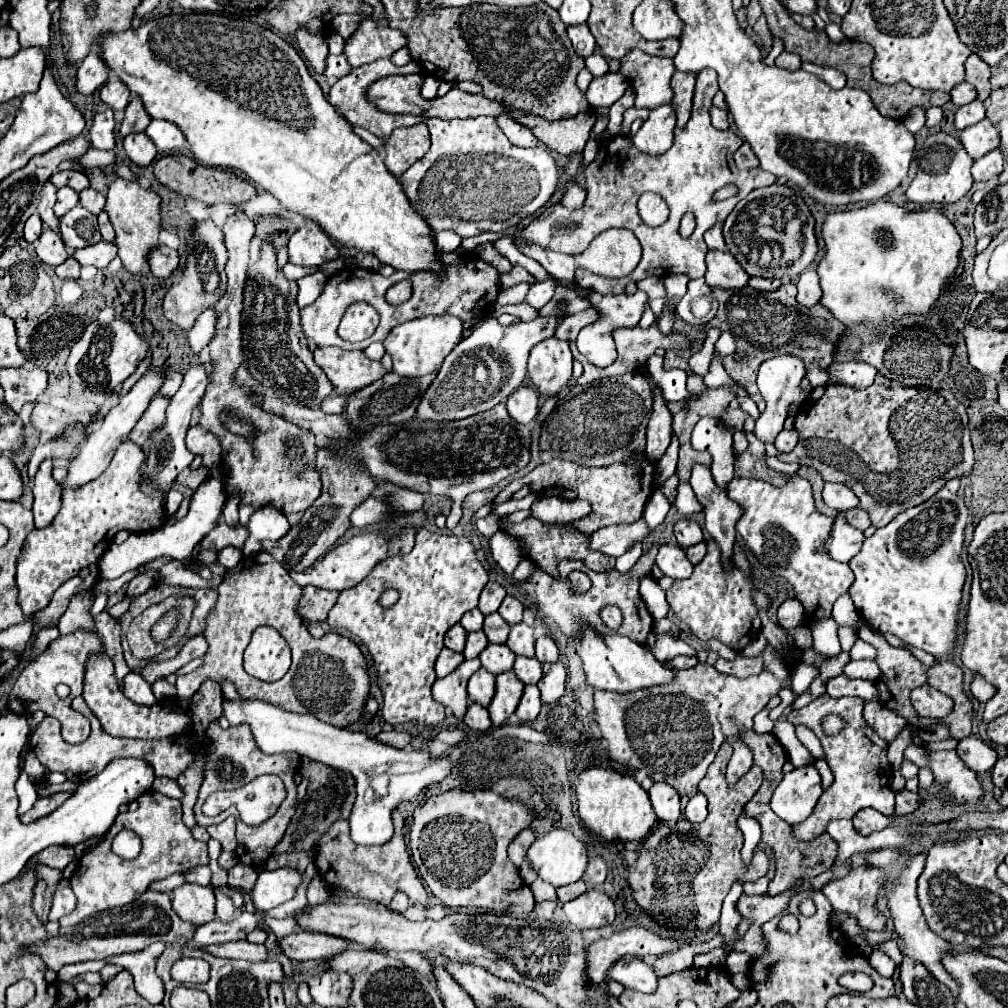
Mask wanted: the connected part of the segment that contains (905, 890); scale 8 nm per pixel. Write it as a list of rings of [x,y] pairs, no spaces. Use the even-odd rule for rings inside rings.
[[[918,853],[914,857],[910,857],[910,861],[906,863],[906,867],[896,877],[894,885],[886,891],[888,909],[890,909],[890,915],[894,919],[894,933],[902,941],[902,947],[900,947],[902,955],[912,957],[916,963],[922,963],[930,971],[930,975],[934,975],[940,983],[944,983],[954,995],[958,995],[958,983],[954,983],[954,979],[942,967],[942,955],[944,953],[946,955],[958,955],[958,949],[954,945],[950,945],[948,941],[940,939],[938,935],[934,935],[934,931],[930,931],[930,927],[926,925],[924,913],[922,913],[922,909],[918,905],[918,899],[916,899],[916,879],[920,877],[920,873],[924,869],[924,863],[926,863],[926,853]]]

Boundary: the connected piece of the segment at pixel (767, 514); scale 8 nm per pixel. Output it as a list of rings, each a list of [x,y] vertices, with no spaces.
[[[794,475],[784,487],[774,487],[760,479],[734,477],[728,485],[728,495],[744,507],[744,517],[738,527],[744,545],[764,567],[792,583],[796,599],[806,607],[806,617],[814,621],[828,617],[834,601],[852,585],[854,575],[846,563],[830,559],[824,549],[832,519],[816,511],[808,479]]]

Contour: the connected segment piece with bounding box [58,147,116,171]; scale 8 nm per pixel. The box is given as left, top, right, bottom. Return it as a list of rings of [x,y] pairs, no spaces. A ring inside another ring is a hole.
[[[90,147],[86,151],[86,155],[82,155],[82,159],[78,159],[78,163],[72,163],[72,161],[62,161],[58,165],[58,169],[78,169],[78,171],[84,171],[88,167],[106,167],[110,163],[116,161],[116,155],[114,151],[100,151],[100,149],[94,149]]]

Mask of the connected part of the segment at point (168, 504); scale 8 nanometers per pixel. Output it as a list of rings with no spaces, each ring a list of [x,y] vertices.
[[[172,489],[172,491],[166,495],[166,501],[164,501],[164,511],[166,511],[166,515],[174,515],[174,513],[178,511],[178,507],[180,507],[180,501],[182,501],[182,493],[176,491],[176,489]]]

